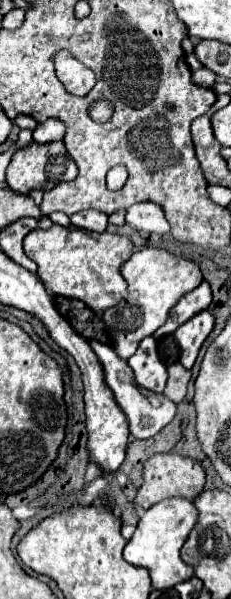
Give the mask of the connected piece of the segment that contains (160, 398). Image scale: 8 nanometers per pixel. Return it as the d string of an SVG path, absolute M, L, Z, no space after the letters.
M91 340L89 346L93 348L93 352L97 354L101 366L103 366L103 372L105 372L105 384L109 386L109 390L113 392L117 404L121 406L123 414L127 416L129 420L129 432L131 436L135 438L151 438L155 436L163 426L167 426L173 416L175 416L175 404L171 400L167 400L163 394L155 394L155 392L149 392L149 390L143 390L135 384L135 378L133 378L133 370L129 370L129 364L125 360L121 360L113 348L109 344L101 344L97 340Z

